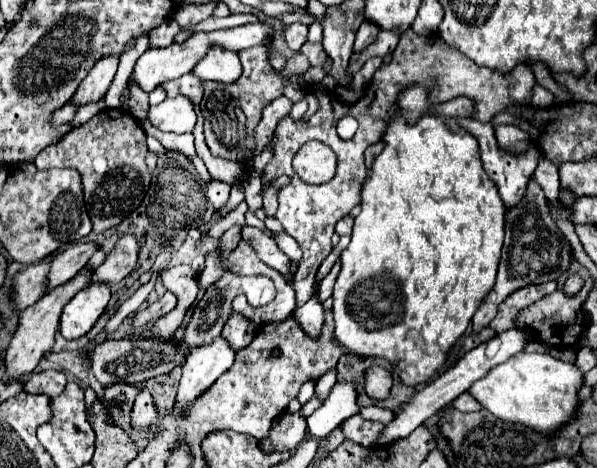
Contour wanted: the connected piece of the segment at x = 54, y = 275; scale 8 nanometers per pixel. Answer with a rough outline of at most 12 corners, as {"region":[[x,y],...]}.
{"region":[[76,244],[54,256],[48,292],[72,280],[96,244]]}

